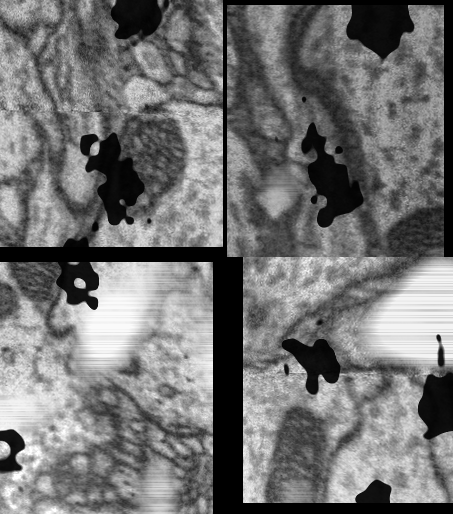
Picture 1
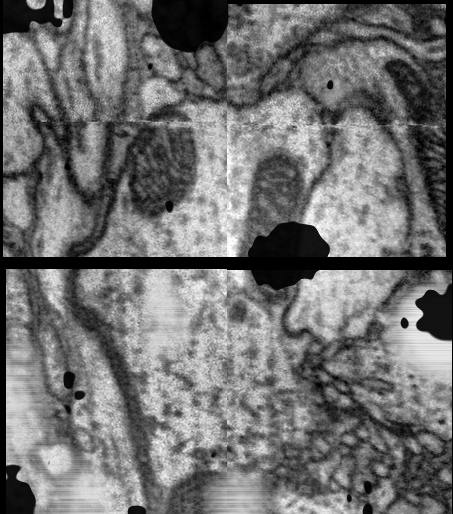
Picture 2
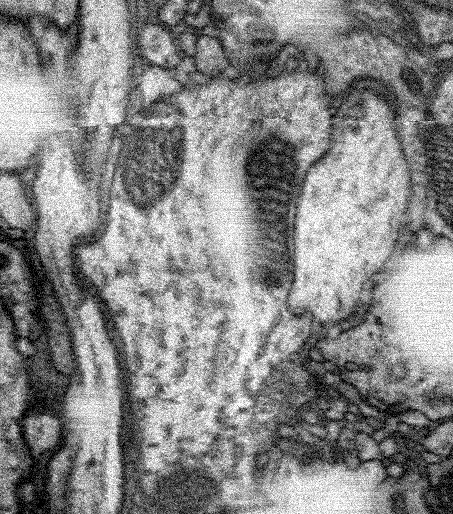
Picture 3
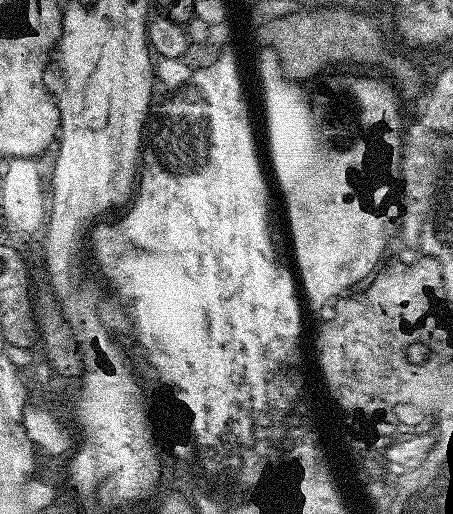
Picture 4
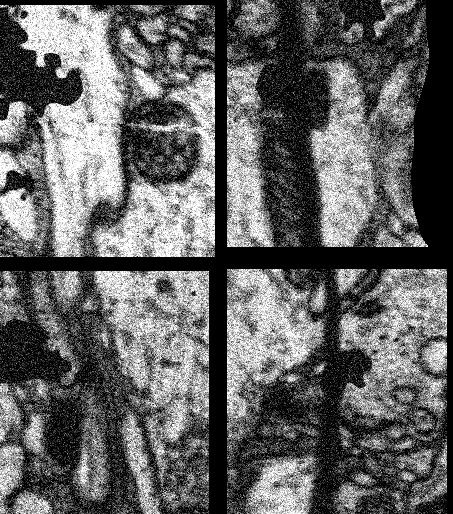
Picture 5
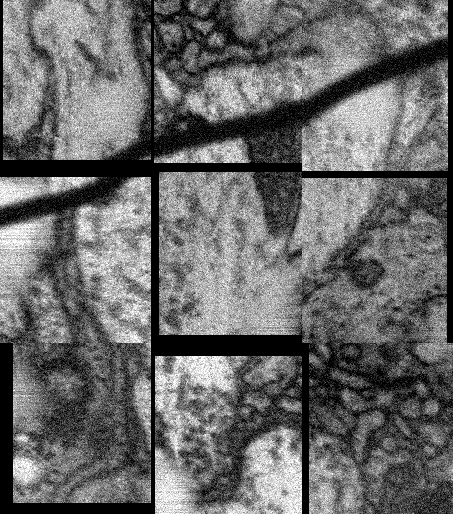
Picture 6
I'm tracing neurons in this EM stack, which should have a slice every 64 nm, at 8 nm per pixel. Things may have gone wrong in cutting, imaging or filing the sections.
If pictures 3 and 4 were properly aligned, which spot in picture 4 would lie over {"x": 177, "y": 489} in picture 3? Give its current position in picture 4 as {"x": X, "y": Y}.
{"x": 221, "y": 477}

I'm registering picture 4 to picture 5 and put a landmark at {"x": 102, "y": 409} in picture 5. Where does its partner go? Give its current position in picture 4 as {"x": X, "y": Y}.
{"x": 127, "y": 395}

